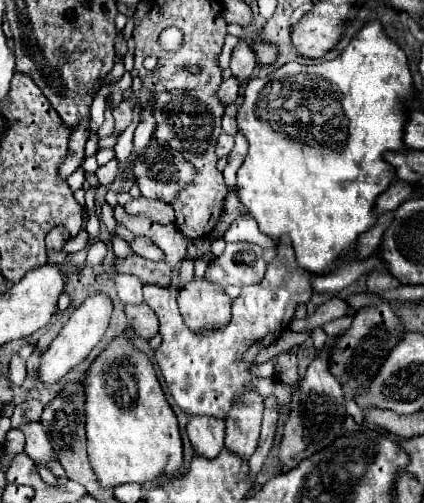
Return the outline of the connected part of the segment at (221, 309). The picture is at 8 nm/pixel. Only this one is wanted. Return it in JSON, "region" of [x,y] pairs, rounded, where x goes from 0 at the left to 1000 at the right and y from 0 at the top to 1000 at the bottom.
{"region":[[[460,553],[432,569],[422,612],[450,656],[531,648],[545,632],[545,592],[483,553]]]}

